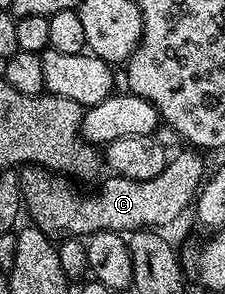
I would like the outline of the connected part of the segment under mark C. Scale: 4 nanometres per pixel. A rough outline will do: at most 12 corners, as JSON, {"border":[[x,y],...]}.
{"border":[[198,150],[149,181],[112,174],[78,191],[24,166],[26,218],[52,241],[163,229],[194,204]]}

